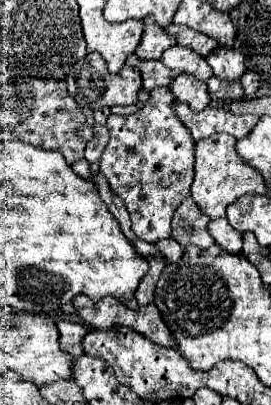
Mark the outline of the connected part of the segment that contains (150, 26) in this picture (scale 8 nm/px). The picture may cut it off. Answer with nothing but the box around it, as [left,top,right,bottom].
[135,16,177,60]

